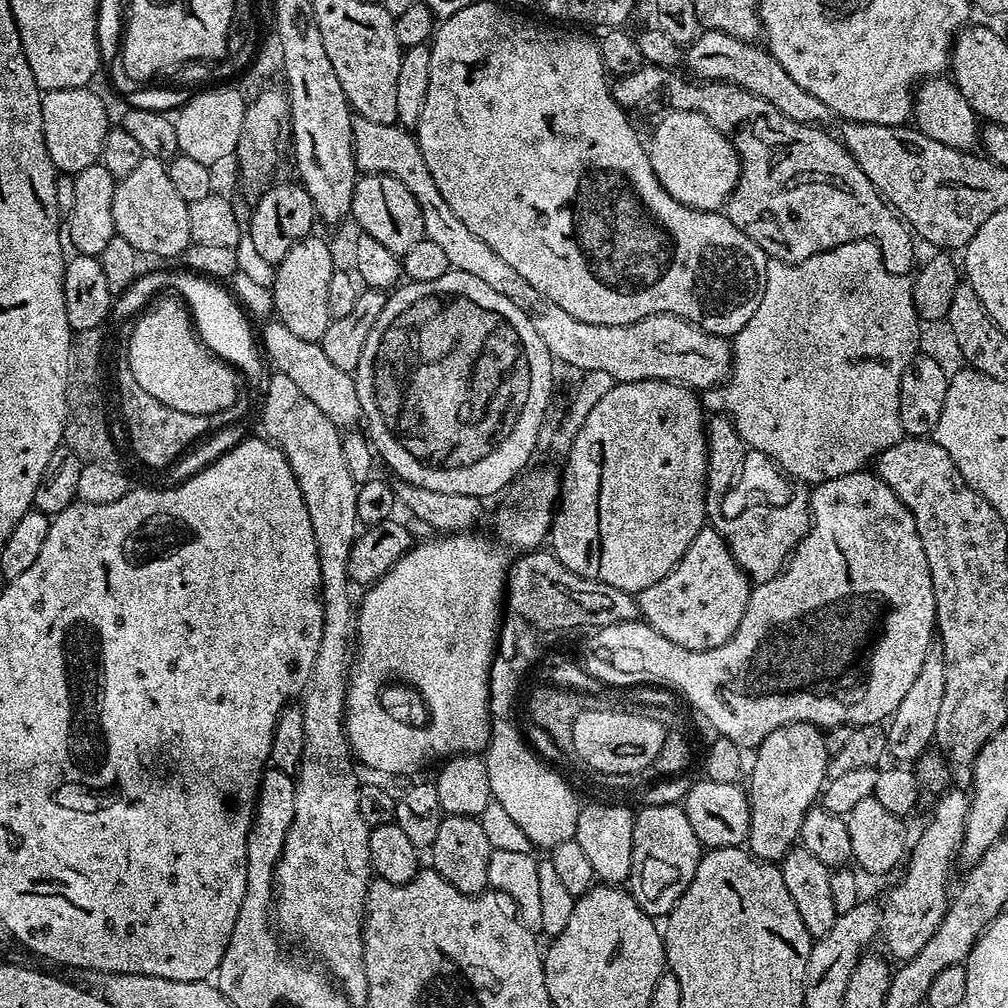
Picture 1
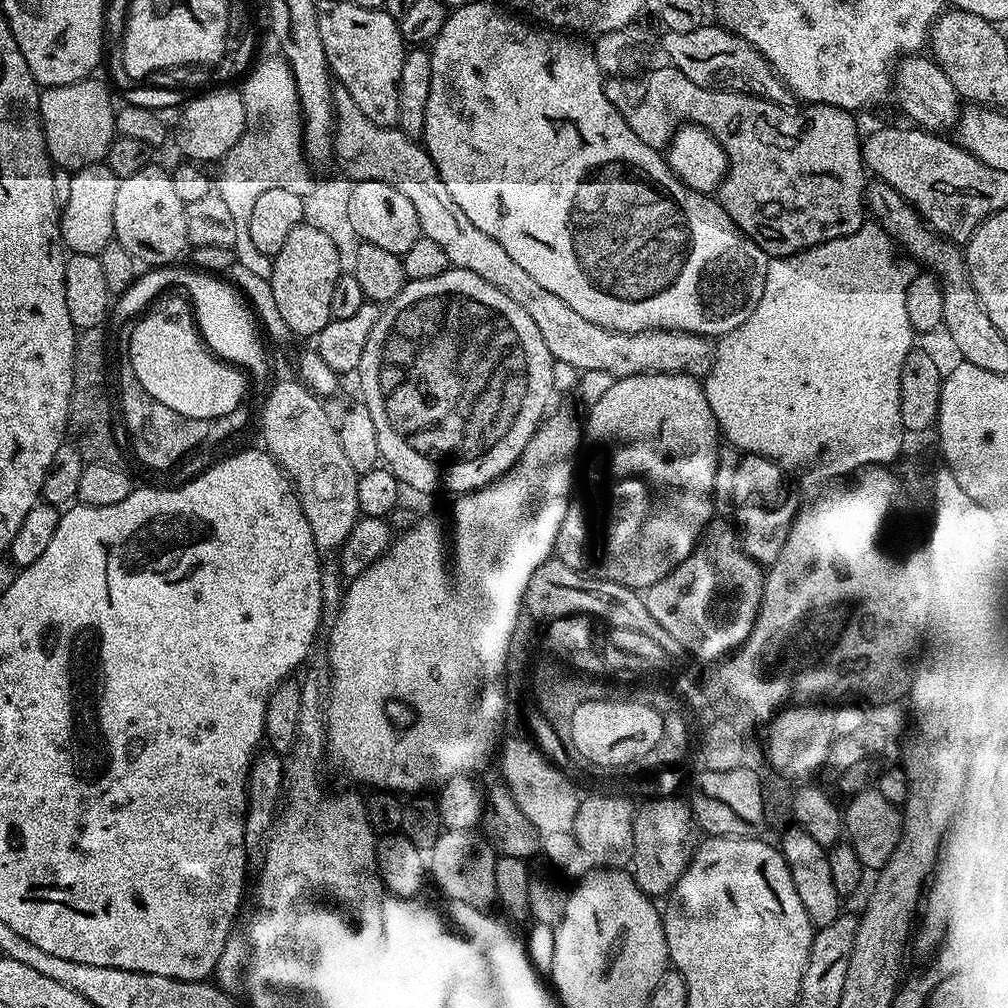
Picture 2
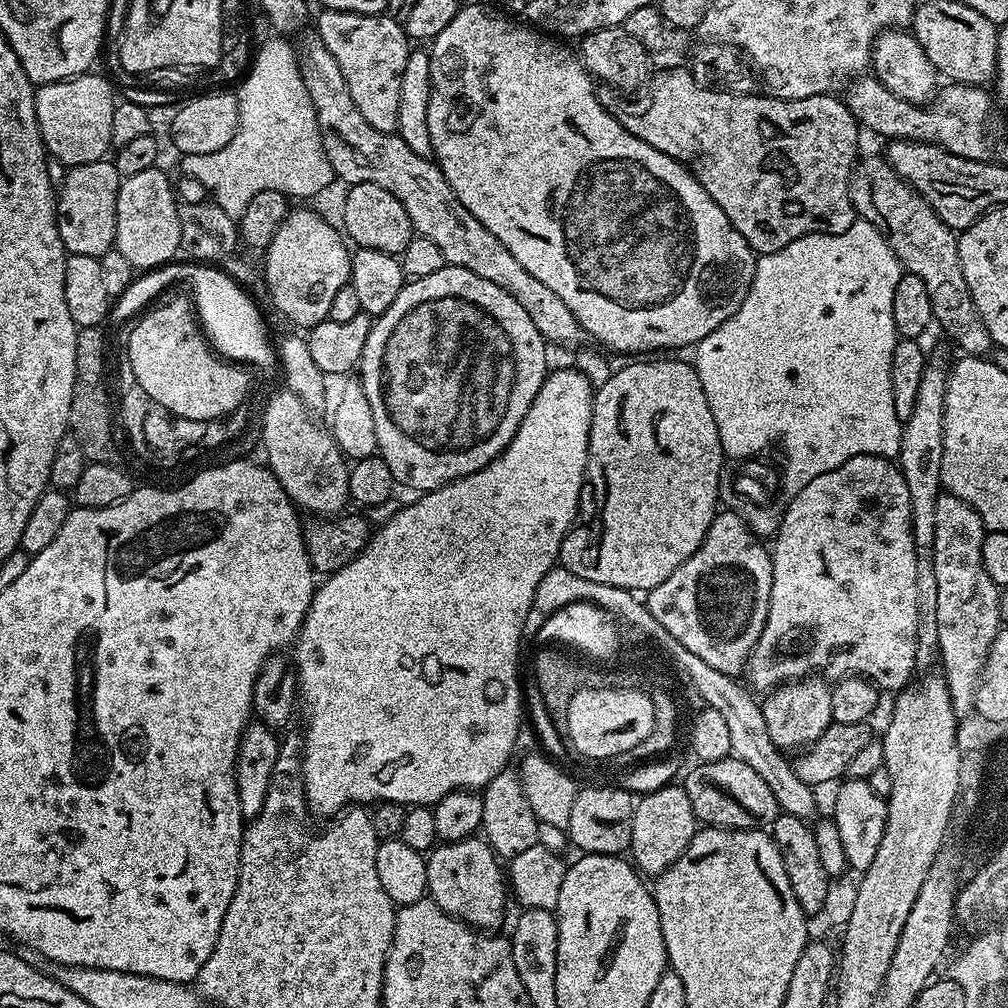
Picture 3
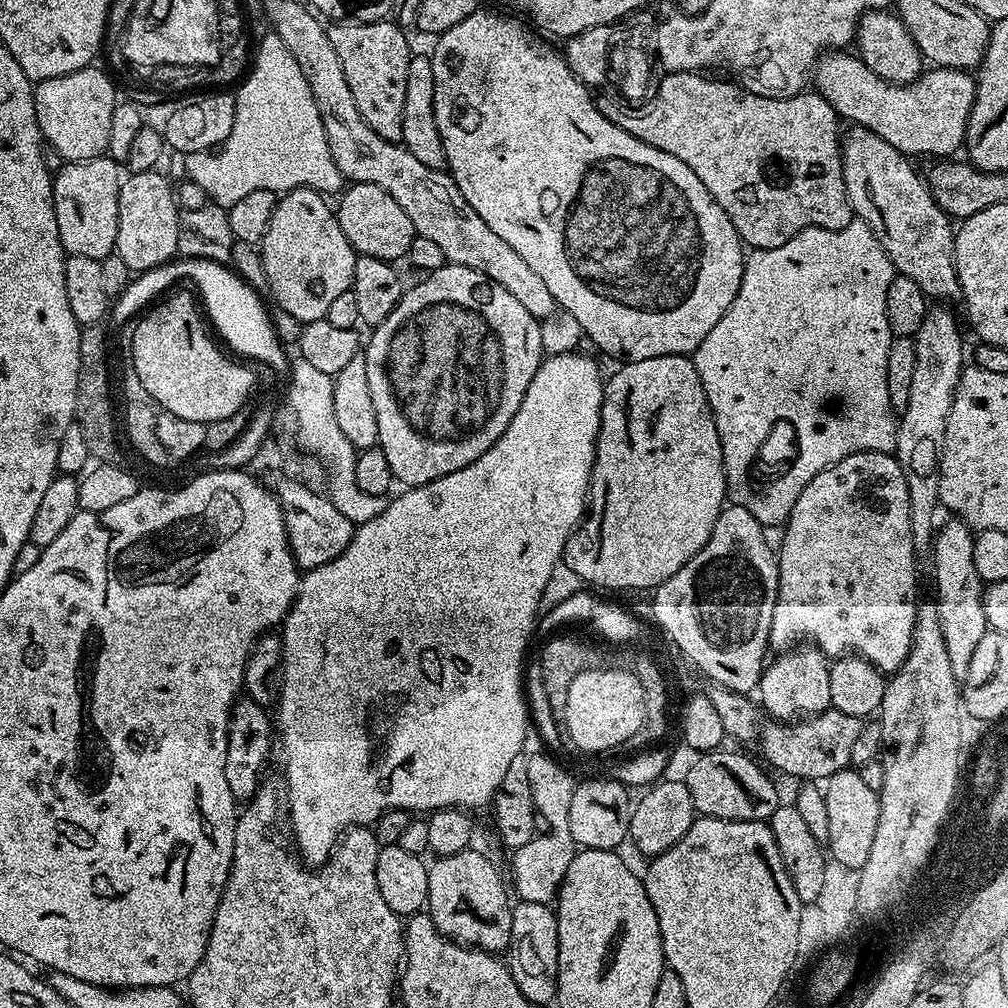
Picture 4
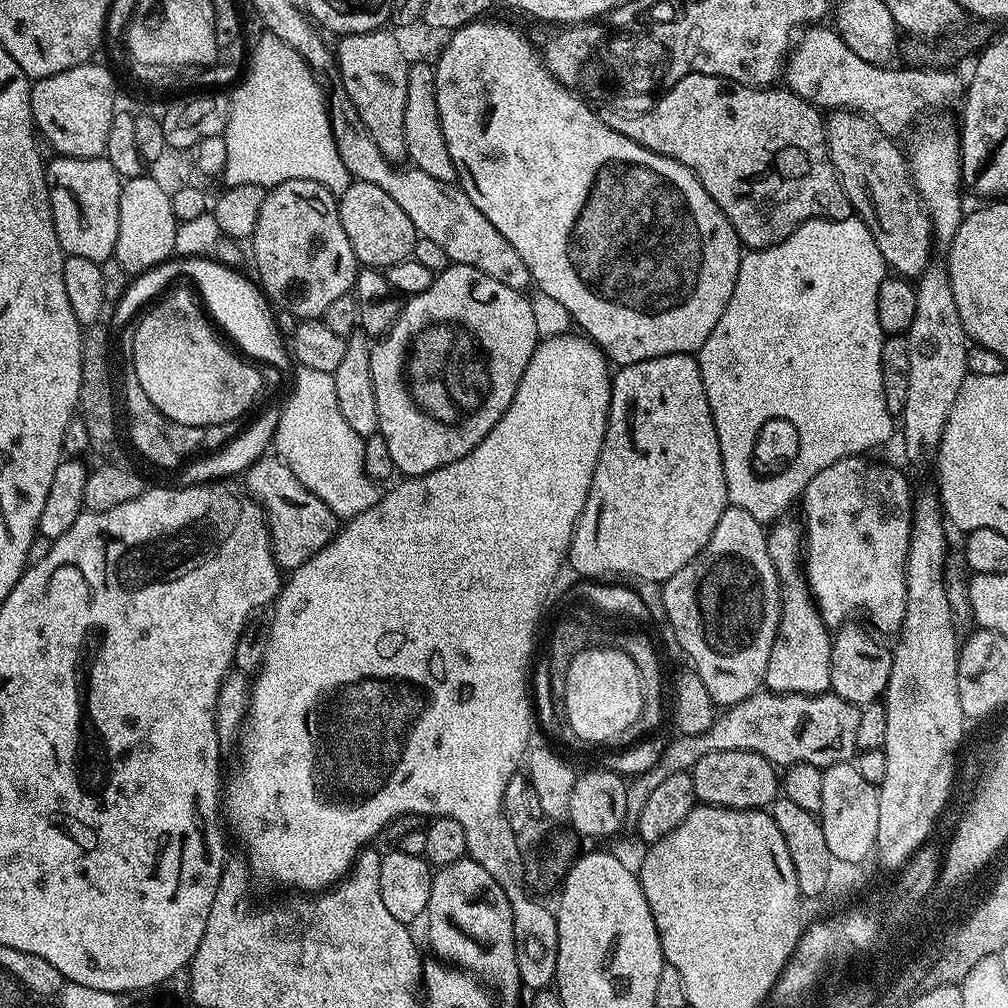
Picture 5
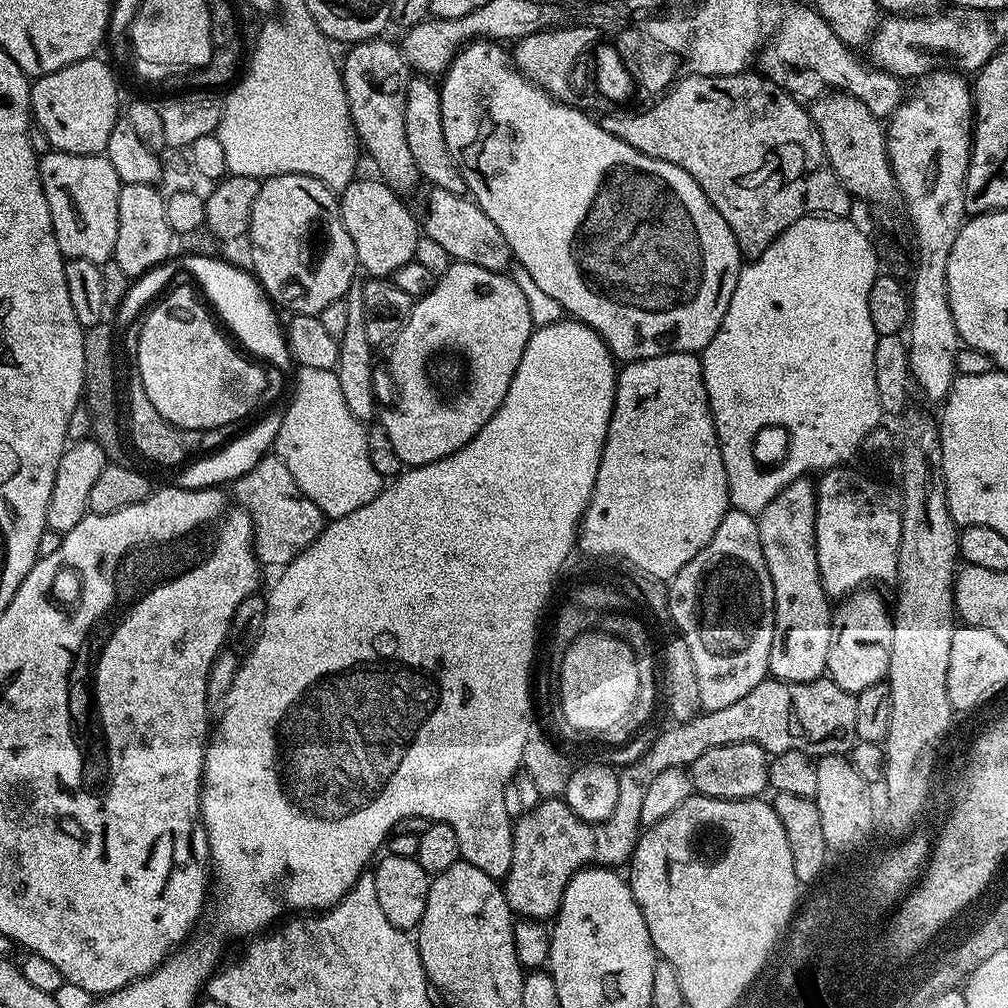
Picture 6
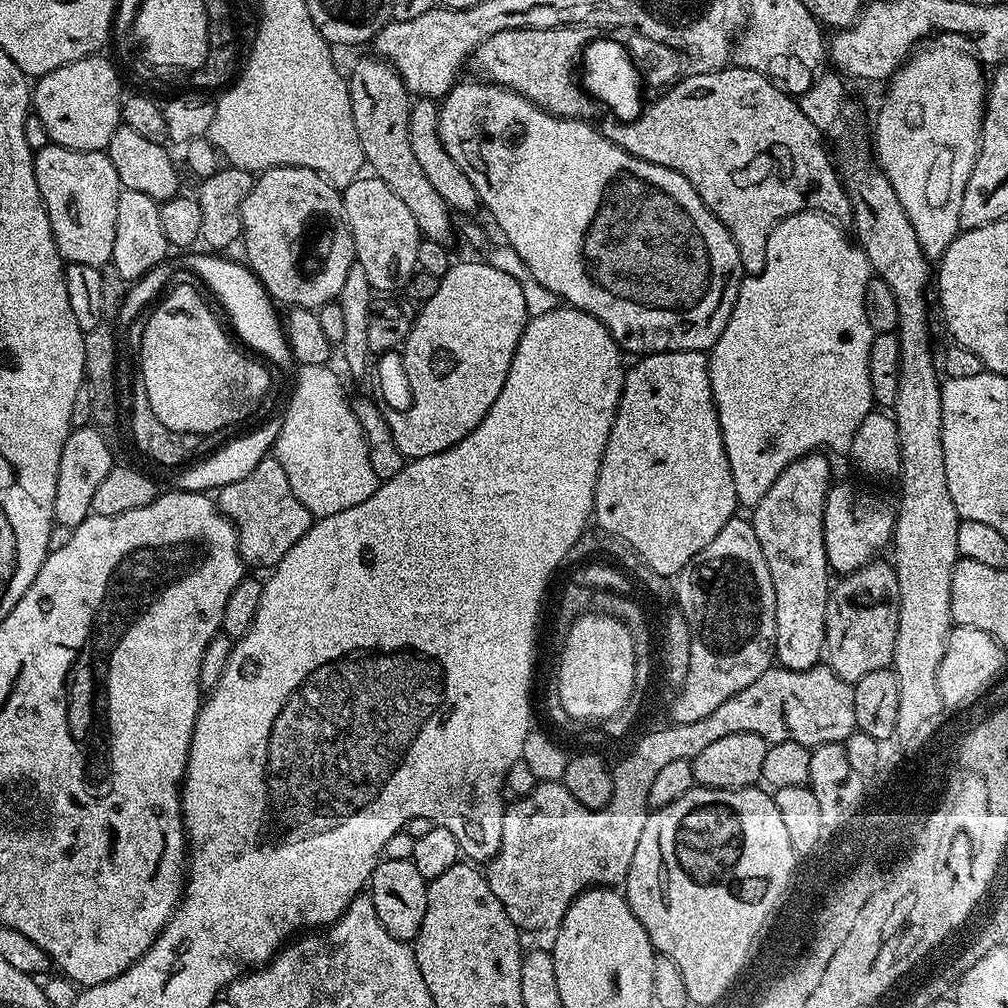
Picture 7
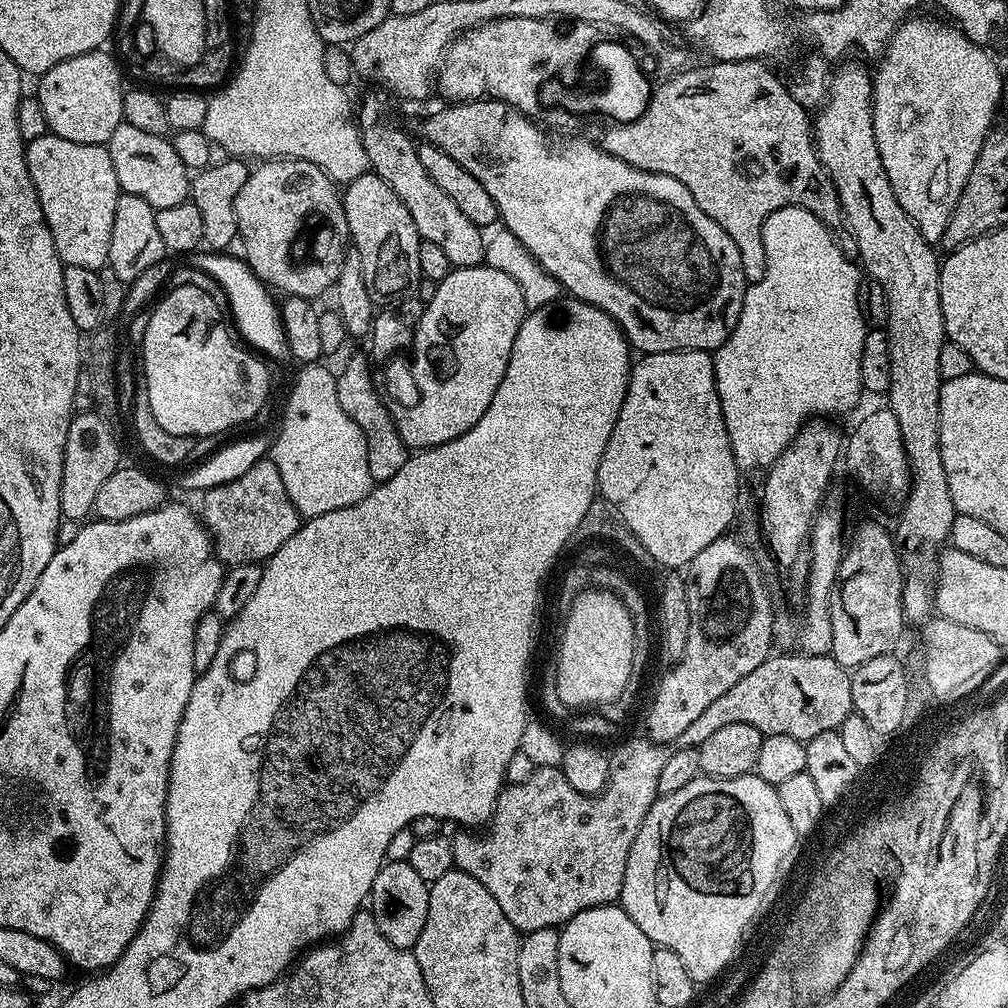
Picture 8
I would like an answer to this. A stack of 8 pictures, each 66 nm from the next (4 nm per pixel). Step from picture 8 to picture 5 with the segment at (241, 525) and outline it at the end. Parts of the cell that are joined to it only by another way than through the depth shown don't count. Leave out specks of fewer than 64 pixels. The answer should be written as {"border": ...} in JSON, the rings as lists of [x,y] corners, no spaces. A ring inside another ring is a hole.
{"border":[[[265,454],[260,460],[250,465],[243,473],[242,480],[247,495],[259,504],[264,511],[264,519],[268,521],[268,537],[272,540],[272,553],[281,569],[291,570],[302,566],[322,546],[326,546],[335,537],[338,531],[338,517],[332,513],[330,506],[322,502],[286,466],[286,462],[275,454]]]}

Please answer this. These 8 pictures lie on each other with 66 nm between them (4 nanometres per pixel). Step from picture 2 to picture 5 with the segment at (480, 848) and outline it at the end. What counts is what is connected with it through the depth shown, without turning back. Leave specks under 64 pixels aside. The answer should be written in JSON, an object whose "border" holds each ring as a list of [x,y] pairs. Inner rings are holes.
{"border":[[[465,858],[439,869],[433,875],[430,886],[430,902],[426,913],[427,920],[428,944],[432,947],[431,955],[435,959],[462,968],[465,972],[472,973],[473,976],[479,976],[485,984],[494,989],[495,995],[501,1001],[504,999],[508,1004],[519,1002],[522,985],[518,974],[516,947],[514,946],[512,907],[502,886],[498,886],[498,882],[494,882],[494,878],[490,878],[489,872],[482,870],[482,866],[478,866],[478,862]]]}

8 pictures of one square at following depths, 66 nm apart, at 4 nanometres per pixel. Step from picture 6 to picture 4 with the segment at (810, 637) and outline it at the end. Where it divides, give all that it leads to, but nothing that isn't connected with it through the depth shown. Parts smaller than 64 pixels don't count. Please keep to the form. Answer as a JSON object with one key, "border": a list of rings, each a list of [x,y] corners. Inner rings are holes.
{"border":[[[800,646],[787,654],[775,657],[777,660],[767,665],[758,685],[758,700],[763,711],[768,712],[773,721],[792,722],[797,718],[807,718],[828,711],[832,707],[830,702],[830,660],[815,646]]]}

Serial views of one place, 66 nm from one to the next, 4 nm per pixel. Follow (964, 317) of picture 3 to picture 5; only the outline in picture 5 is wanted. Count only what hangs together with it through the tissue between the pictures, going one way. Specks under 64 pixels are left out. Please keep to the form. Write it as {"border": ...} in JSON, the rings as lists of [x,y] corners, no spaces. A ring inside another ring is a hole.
{"border":[[[836,110],[827,117],[824,129],[830,162],[848,195],[852,211],[870,230],[885,265],[904,278],[918,278],[933,263],[932,222],[908,172],[905,153],[895,139],[885,134],[873,120],[858,112]]]}

